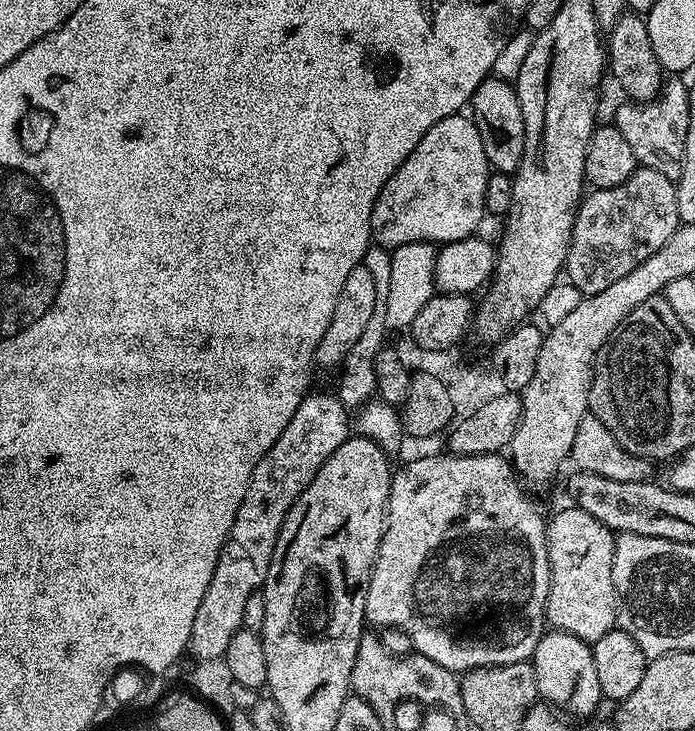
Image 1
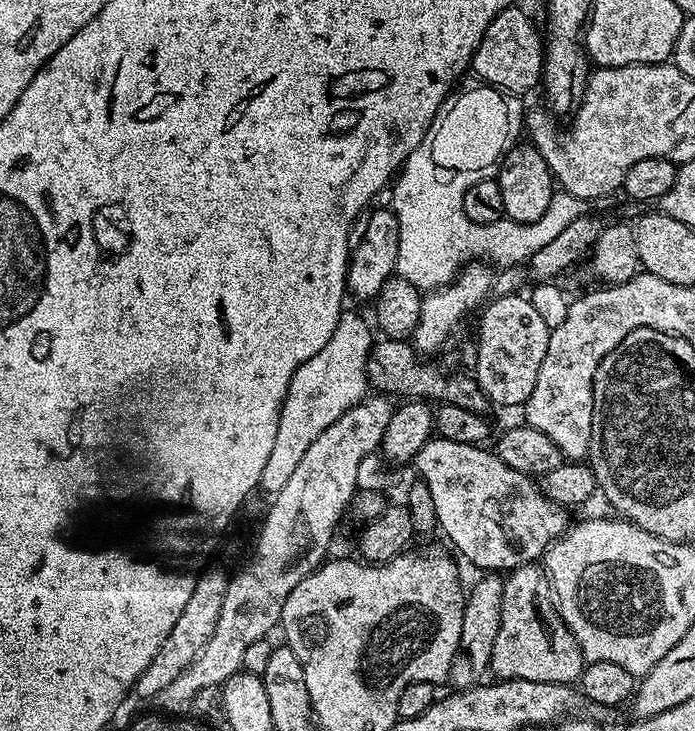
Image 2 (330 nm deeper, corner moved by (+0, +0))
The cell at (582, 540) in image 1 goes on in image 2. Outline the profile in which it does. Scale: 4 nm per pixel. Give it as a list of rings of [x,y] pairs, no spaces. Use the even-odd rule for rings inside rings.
[[[539,563],[524,564],[511,569],[504,581],[502,596],[502,626],[498,626],[498,638],[494,638],[491,671],[497,672],[500,680],[525,680],[526,682],[554,682],[575,685],[584,672],[584,655],[580,643],[564,624],[552,594],[552,583]]]

